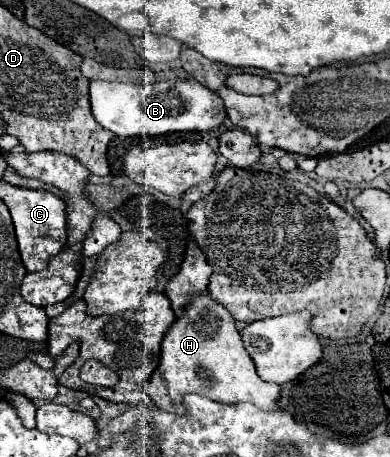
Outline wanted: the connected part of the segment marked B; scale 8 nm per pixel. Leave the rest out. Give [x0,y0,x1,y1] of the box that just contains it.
[90,78,226,138]

